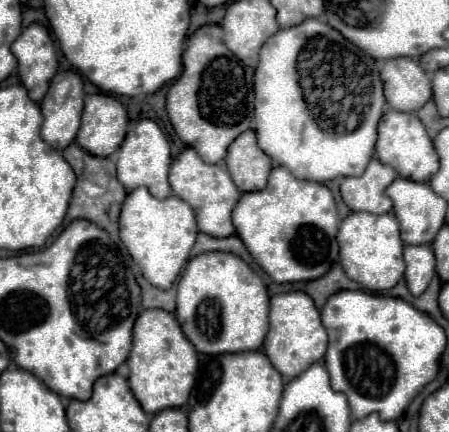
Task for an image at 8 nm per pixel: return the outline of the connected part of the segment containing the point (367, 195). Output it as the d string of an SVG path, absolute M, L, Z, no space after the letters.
M372 158L362 176L342 178L340 184L342 200L354 212L364 210L372 214L386 214L392 210L390 198L386 196L386 188L392 184L394 178L396 178L394 168Z

